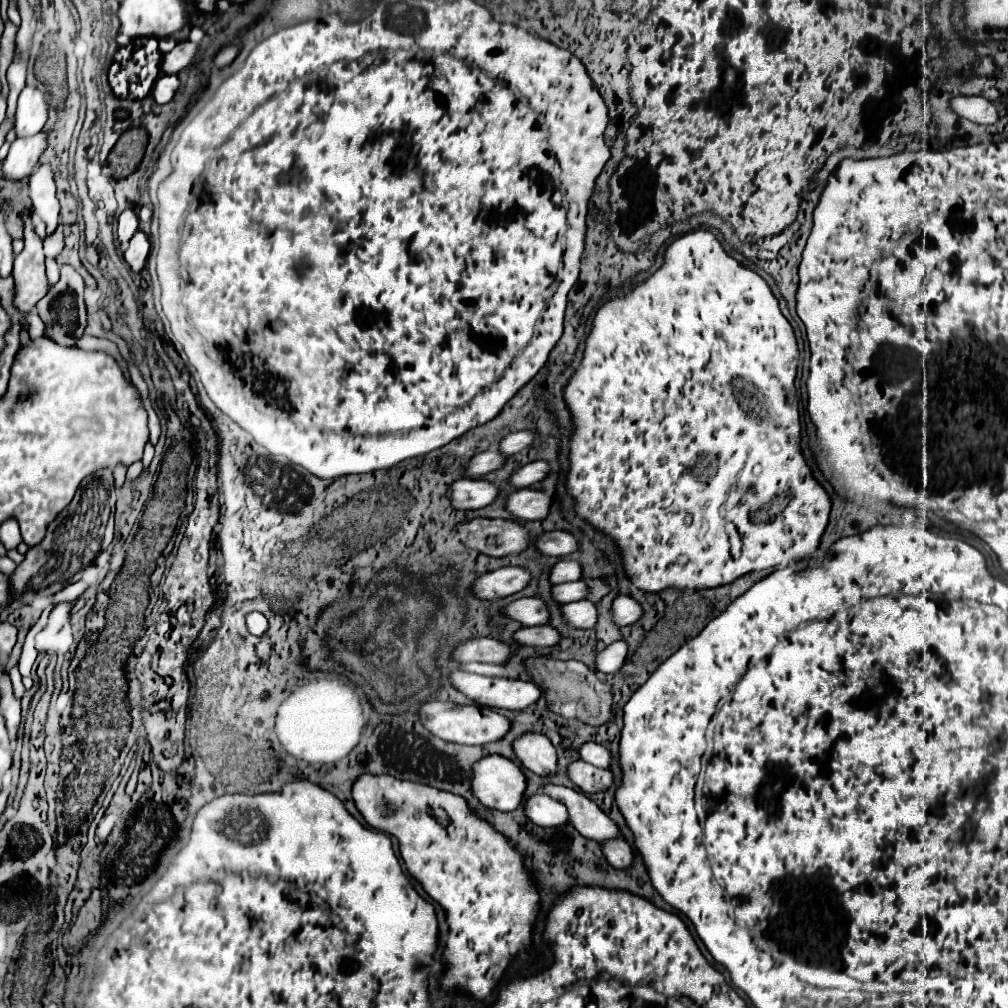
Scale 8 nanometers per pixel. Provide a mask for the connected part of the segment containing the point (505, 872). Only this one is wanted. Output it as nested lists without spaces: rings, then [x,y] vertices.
[[[360,774],[352,784],[352,800],[372,828],[398,838],[400,854],[408,872],[448,914],[450,934],[444,952],[448,972],[440,984],[446,990],[466,990],[481,1001],[489,998],[498,989],[498,983],[503,981],[512,956],[530,946],[530,934],[538,914],[540,898],[536,884],[532,882],[532,874],[524,868],[522,856],[516,852],[516,848],[512,848],[506,836],[472,814],[462,796],[442,792],[432,786],[400,780],[394,776]]]

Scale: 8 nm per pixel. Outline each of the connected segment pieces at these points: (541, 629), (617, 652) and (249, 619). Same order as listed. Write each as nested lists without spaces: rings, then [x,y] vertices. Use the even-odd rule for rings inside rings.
[[[532,626],[532,628],[520,628],[512,634],[514,642],[518,646],[536,646],[546,648],[560,642],[560,634],[550,626]]]
[[[624,640],[610,644],[608,648],[604,648],[602,652],[596,654],[596,658],[594,658],[596,672],[602,672],[602,674],[618,672],[626,660],[626,654],[628,654],[628,644]]]
[[[250,612],[250,614],[246,616],[246,626],[248,626],[248,632],[250,632],[250,634],[260,636],[260,634],[266,632],[268,622],[266,622],[264,614],[260,614],[260,612]]]

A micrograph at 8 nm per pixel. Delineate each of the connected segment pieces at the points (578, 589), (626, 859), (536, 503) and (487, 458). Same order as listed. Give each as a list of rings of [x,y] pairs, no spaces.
[[[566,582],[566,584],[552,586],[552,600],[558,604],[584,600],[586,594],[588,594],[588,588],[584,582]]]
[[[616,838],[616,840],[608,840],[604,844],[600,844],[604,858],[614,866],[614,868],[628,868],[632,864],[632,848],[628,846],[628,842],[624,838]]]
[[[516,490],[506,498],[504,508],[518,520],[542,520],[548,514],[550,498],[538,490]]]
[[[486,450],[486,452],[480,452],[476,454],[464,468],[464,474],[470,476],[470,478],[480,478],[492,470],[496,470],[498,466],[504,464],[504,456],[498,452],[498,450]]]

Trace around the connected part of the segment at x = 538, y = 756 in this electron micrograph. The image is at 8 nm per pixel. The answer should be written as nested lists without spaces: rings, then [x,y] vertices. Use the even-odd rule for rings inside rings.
[[[524,732],[512,742],[514,756],[520,764],[538,776],[556,772],[556,750],[552,742],[540,732]]]

